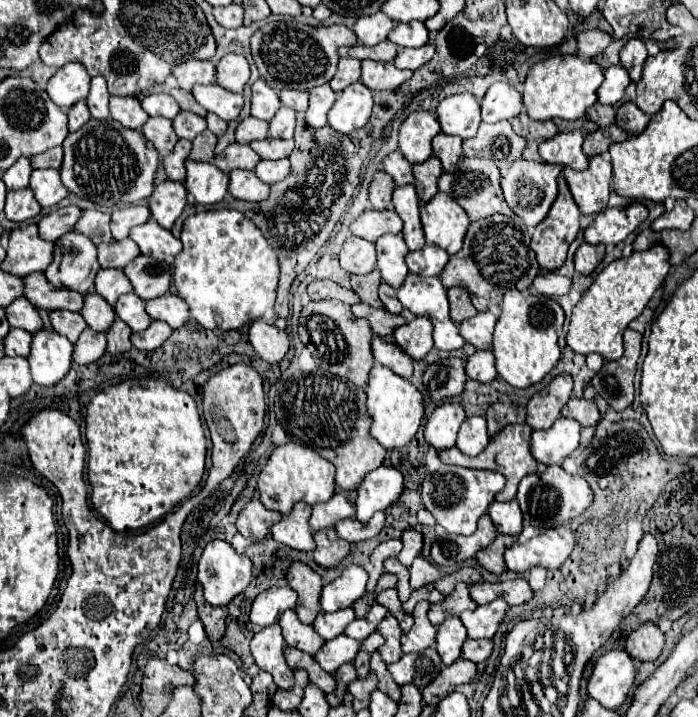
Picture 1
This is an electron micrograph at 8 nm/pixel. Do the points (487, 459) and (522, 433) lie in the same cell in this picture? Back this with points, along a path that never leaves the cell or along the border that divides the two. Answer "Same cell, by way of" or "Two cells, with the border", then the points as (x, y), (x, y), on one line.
Same cell, by way of (488, 457)

